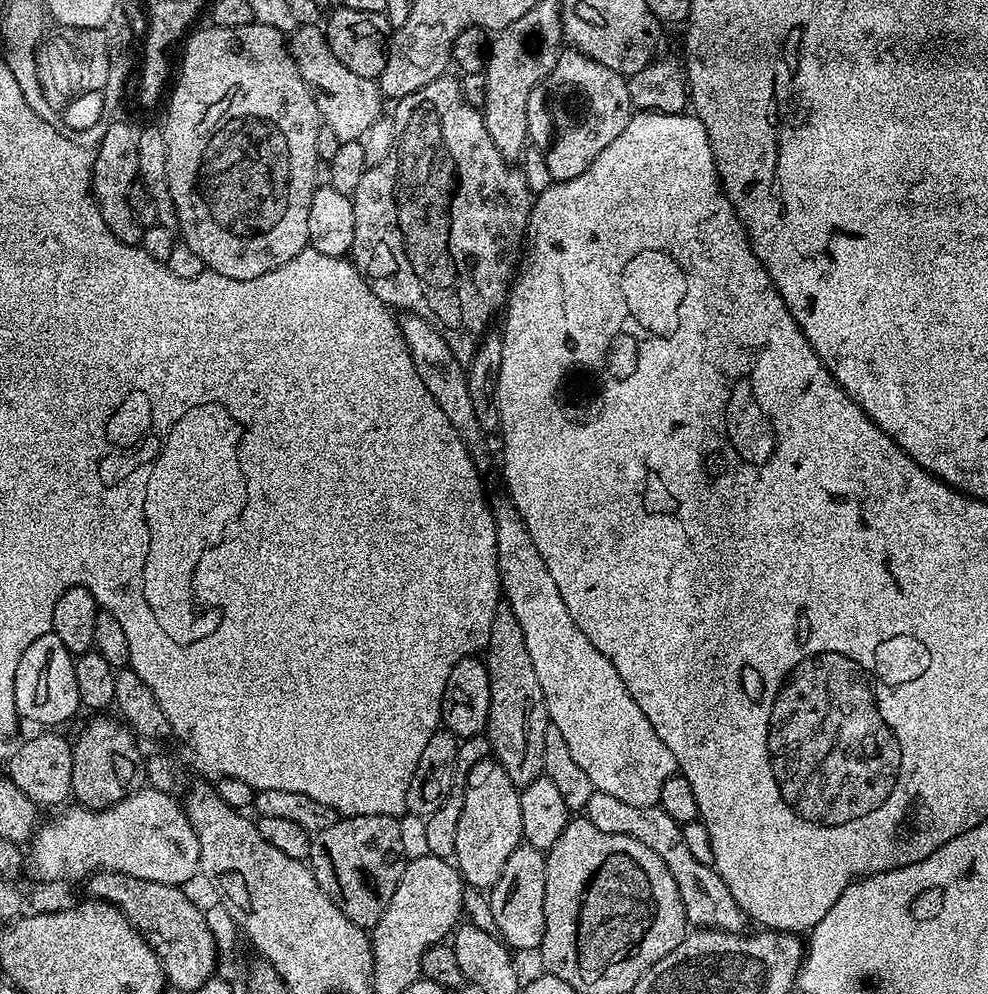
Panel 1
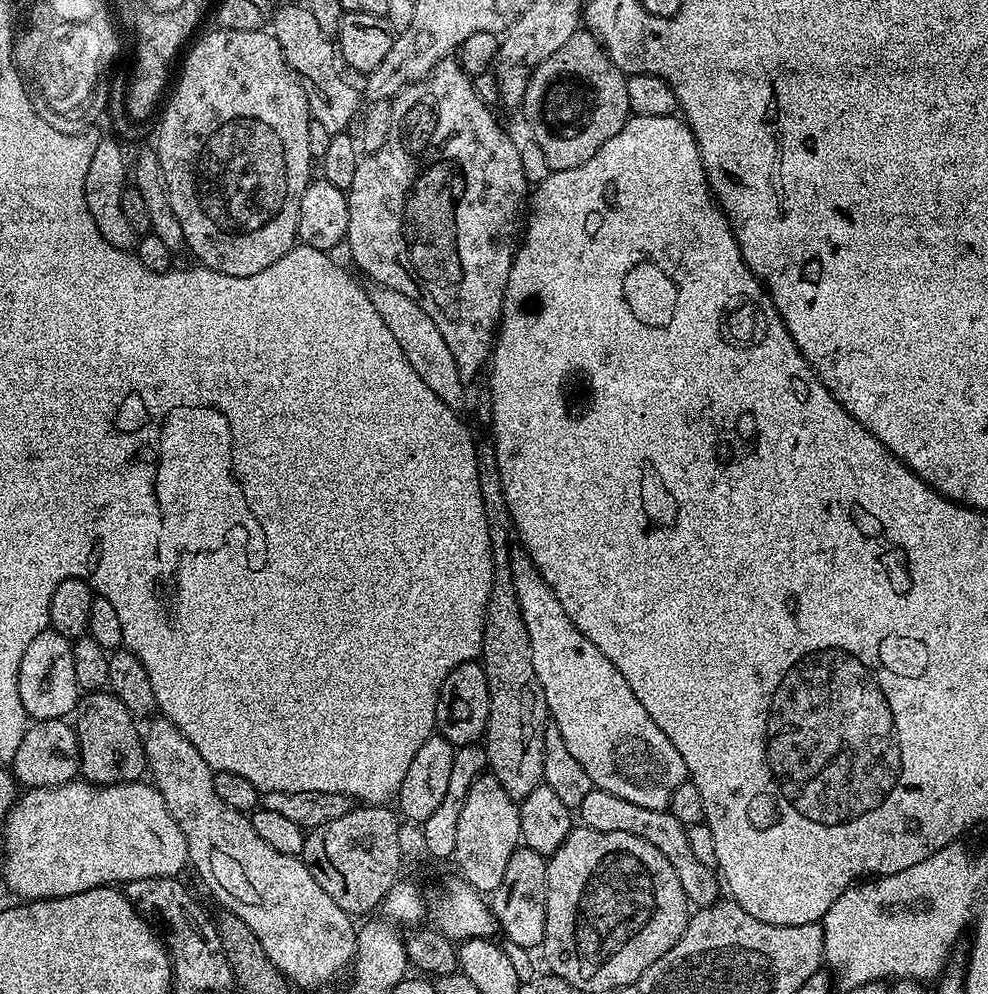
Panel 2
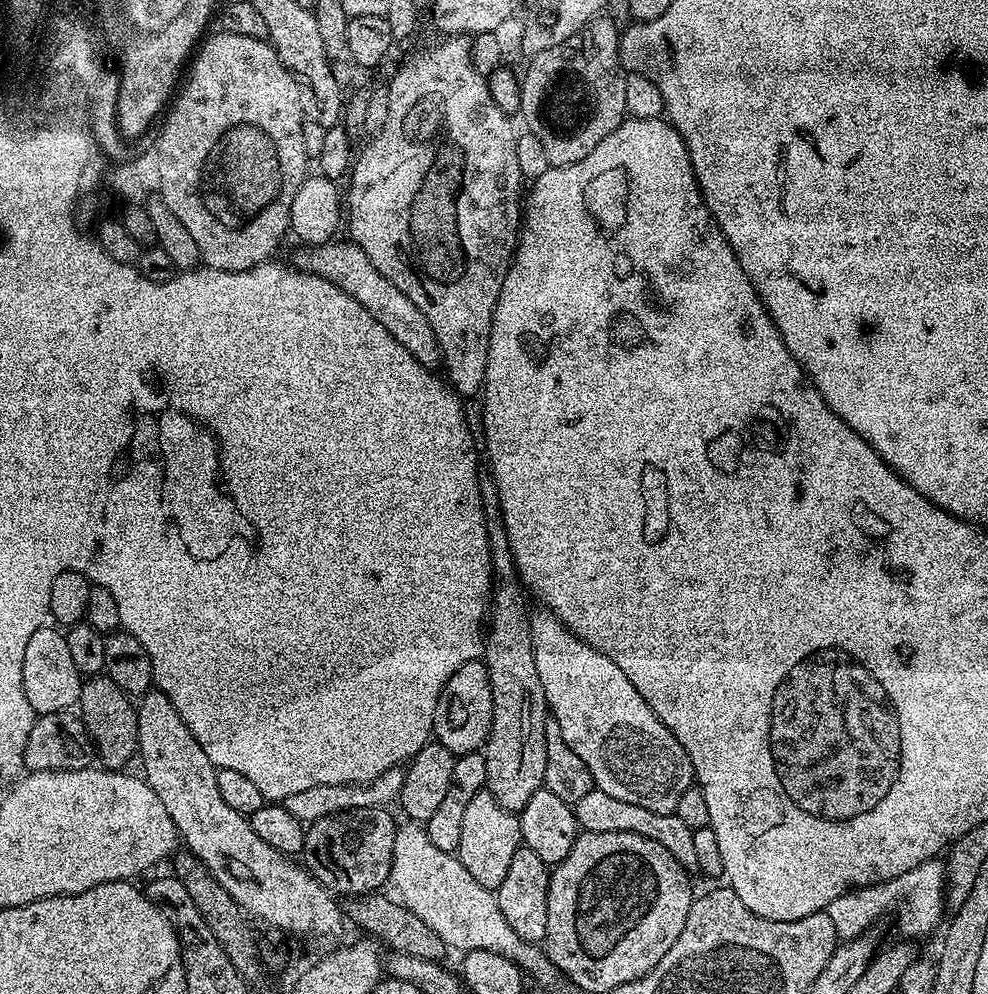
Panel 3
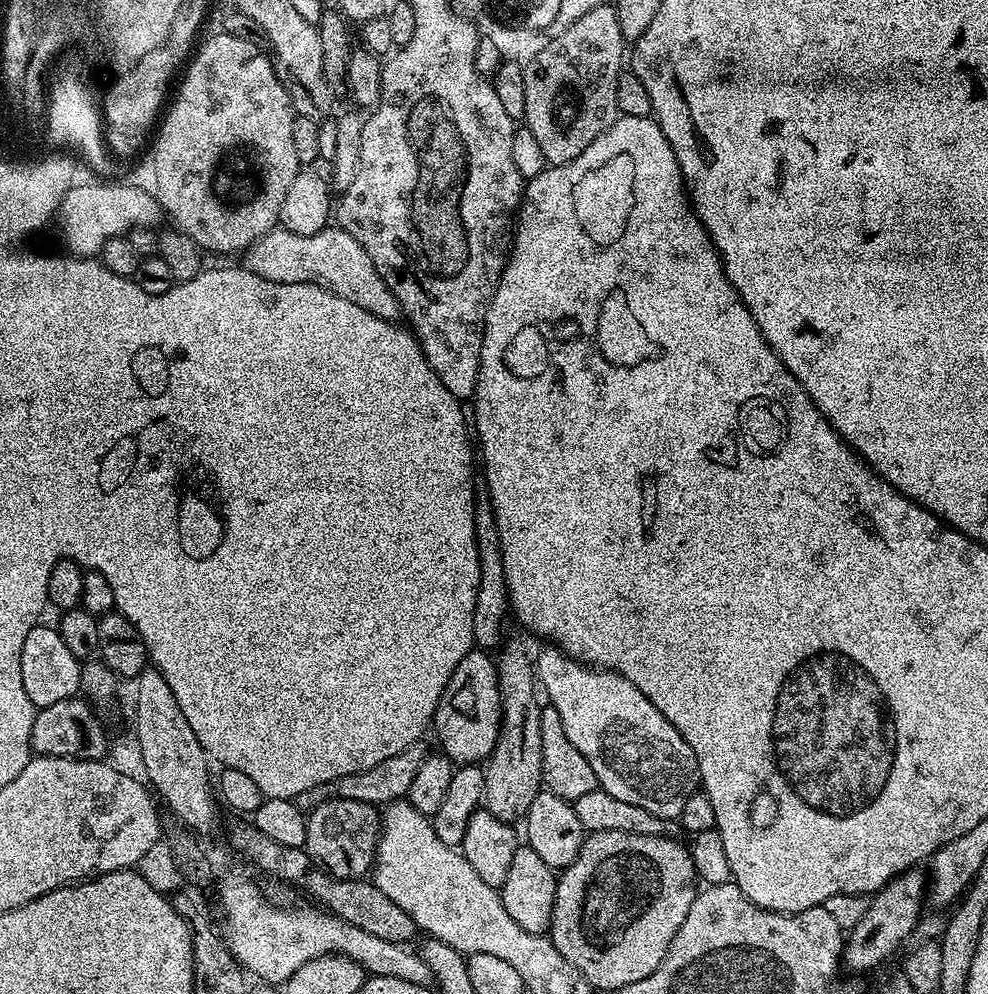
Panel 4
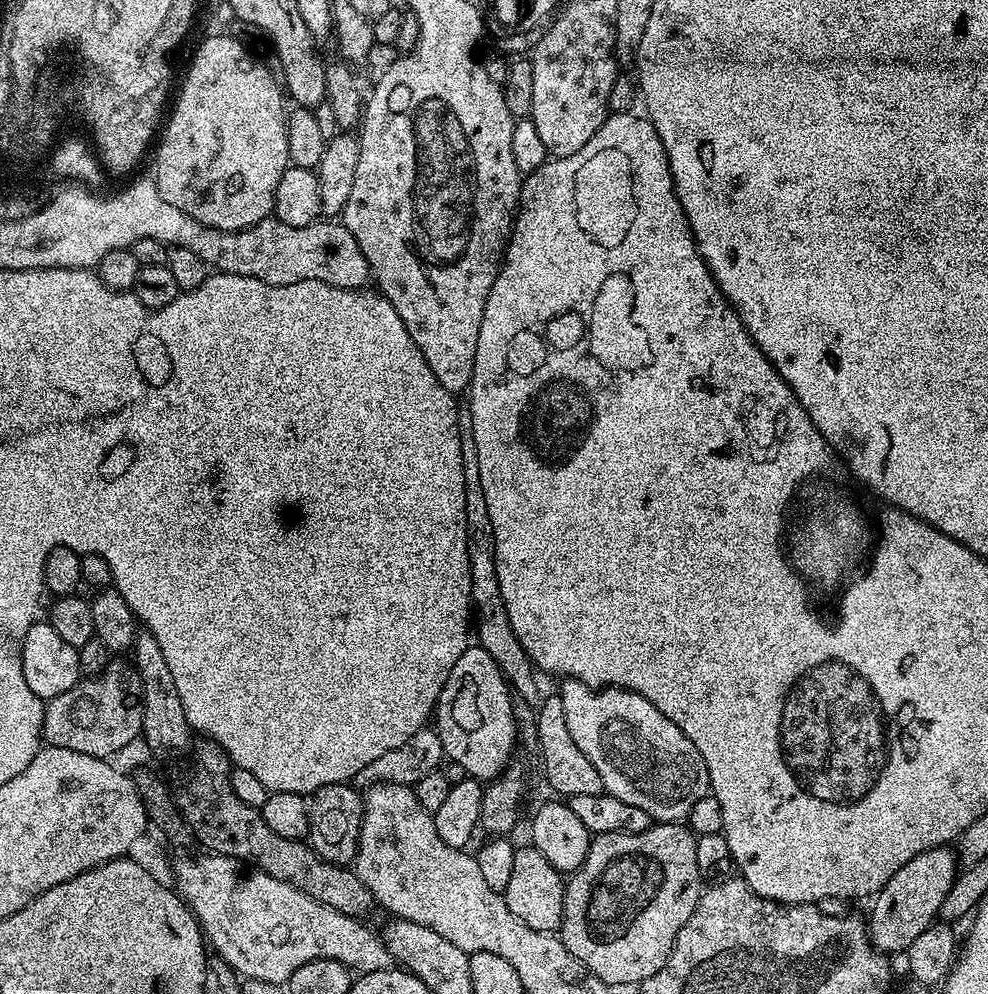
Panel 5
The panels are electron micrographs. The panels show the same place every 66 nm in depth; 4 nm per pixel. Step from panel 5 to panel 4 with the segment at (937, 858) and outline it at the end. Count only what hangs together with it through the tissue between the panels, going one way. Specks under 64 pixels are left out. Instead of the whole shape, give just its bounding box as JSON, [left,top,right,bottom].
[842,867,926,972]

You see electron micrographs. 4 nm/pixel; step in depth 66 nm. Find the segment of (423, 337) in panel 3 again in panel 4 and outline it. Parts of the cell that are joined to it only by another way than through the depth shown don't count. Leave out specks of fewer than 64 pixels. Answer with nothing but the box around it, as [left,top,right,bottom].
[246,226,402,322]

